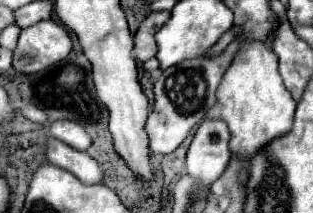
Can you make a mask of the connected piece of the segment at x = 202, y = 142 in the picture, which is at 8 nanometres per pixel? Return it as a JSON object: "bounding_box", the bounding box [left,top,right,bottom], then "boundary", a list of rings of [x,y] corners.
{"bounding_box":[186,119,230,187],"boundary":[[[204,119],[198,127],[186,157],[186,169],[192,177],[210,187],[230,161],[230,131],[220,119]]]}

